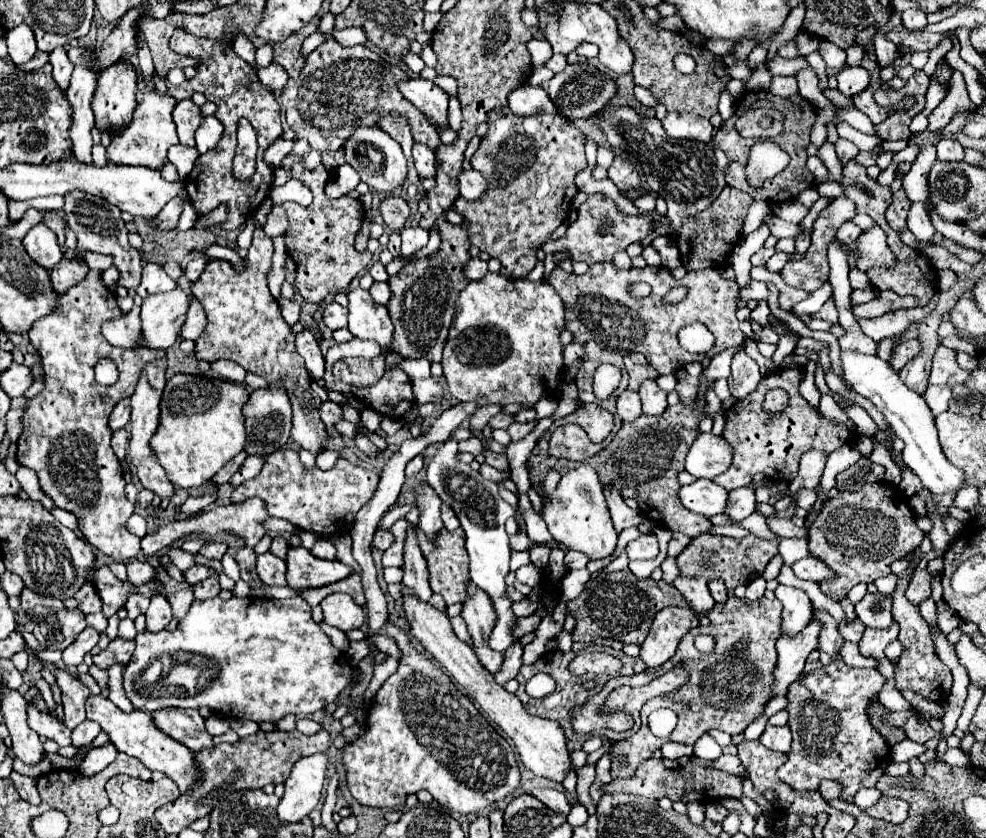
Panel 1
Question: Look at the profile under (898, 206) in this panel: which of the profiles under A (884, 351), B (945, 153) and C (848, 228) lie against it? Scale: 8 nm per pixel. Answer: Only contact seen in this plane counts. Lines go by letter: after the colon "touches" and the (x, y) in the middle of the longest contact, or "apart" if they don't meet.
A: apart
B: apart
C: apart

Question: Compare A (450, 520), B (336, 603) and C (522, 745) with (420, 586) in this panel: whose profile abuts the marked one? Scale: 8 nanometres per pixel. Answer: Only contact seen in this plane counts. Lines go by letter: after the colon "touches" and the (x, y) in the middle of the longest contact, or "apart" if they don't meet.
A: apart
B: apart
C: touches (415, 595)

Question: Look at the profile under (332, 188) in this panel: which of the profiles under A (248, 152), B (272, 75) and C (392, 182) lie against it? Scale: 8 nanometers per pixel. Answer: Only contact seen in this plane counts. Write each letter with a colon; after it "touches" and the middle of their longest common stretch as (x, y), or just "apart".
A: apart
B: apart
C: touches (353, 168)

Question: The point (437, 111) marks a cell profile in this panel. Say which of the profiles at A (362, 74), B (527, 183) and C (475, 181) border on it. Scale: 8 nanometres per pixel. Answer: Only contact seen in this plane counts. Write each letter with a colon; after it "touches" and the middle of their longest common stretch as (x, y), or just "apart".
A: touches (413, 104)
B: apart
C: apart

